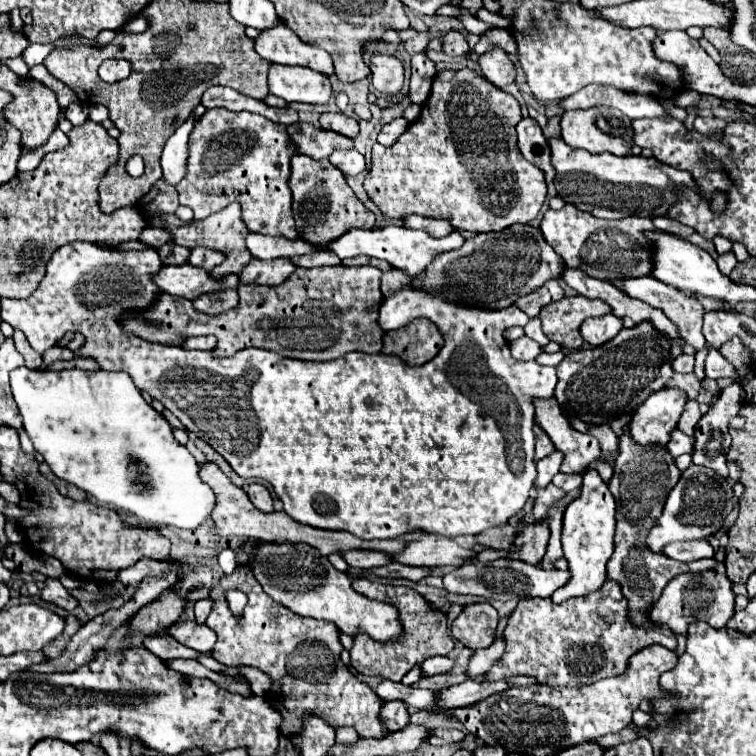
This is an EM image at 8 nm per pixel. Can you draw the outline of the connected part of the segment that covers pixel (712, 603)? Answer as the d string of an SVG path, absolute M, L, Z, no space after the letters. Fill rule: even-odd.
M714 570L702 574L680 574L678 578L668 582L660 600L652 606L650 620L654 624L668 626L674 634L680 636L688 634L688 626L694 620L708 620L714 628L722 628L734 616L734 598L736 594L732 592L732 582L726 574Z

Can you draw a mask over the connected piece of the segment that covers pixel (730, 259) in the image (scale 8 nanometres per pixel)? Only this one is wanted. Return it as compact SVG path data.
M726 252L726 254L720 254L716 262L718 262L718 266L722 268L722 272L724 272L724 274L730 274L730 272L732 272L732 268L736 266L736 262L738 262L738 260L736 260L734 252Z

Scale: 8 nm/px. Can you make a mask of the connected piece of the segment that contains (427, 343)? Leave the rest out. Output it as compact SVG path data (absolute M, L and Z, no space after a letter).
M416 318L402 328L386 332L384 354L396 354L408 364L424 364L432 360L442 348L442 334L434 322L426 318Z

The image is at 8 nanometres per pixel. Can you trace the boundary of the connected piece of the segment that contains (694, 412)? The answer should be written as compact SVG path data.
M688 400L686 406L684 406L684 412L682 412L682 418L680 418L680 424L678 428L688 434L688 436L694 436L694 426L698 422L698 418L702 416L700 408L698 408L698 402L696 400Z

